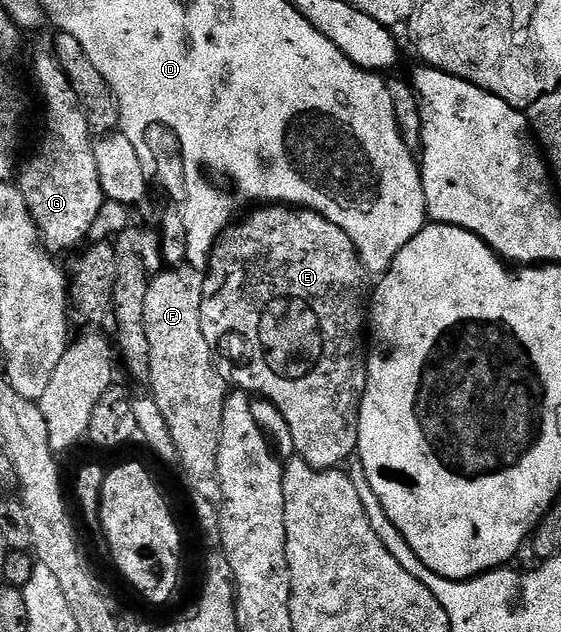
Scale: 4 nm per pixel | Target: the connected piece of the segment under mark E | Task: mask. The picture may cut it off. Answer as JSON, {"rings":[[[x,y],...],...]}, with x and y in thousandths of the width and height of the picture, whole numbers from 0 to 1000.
{"rings":[[[472,323],[447,335],[437,337],[419,354],[408,356],[385,380],[378,403],[371,408],[371,426],[362,435],[364,460],[360,462],[360,506],[364,530],[378,549],[389,551],[406,566],[415,566],[428,581],[421,585],[421,606],[426,616],[456,630],[471,630],[496,652],[503,652],[503,665],[517,674],[522,714],[545,734],[563,744],[595,744],[611,739],[635,718],[638,684],[635,663],[642,658],[642,628],[649,625],[649,608],[656,600],[656,562],[652,535],[642,527],[652,522],[652,459],[649,465],[649,440],[652,429],[642,415],[642,400],[635,388],[602,361],[602,354],[588,354],[572,339],[558,332],[510,326],[504,323]]]}

